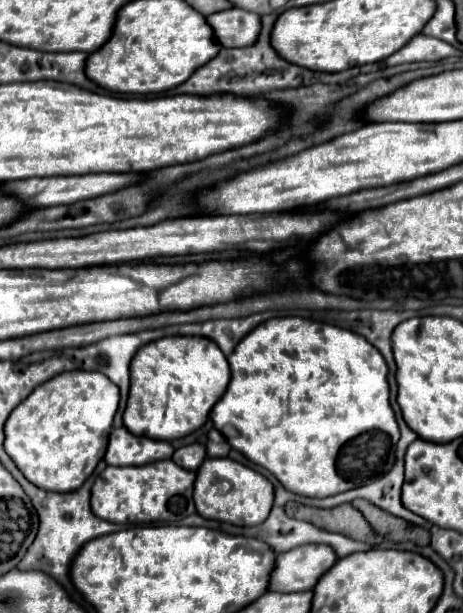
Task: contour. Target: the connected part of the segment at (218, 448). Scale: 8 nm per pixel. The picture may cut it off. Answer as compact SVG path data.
M212 429L212 431L208 433L206 451L208 451L208 457L226 457L226 455L228 455L230 445L228 445L226 439L222 437L222 433L218 433L218 429Z

